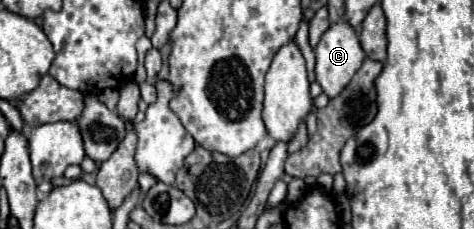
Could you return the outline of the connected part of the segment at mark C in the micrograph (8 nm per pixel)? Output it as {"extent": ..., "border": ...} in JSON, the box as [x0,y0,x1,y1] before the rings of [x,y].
{"extent":[315,21,365,99],"border":[[[347,21],[341,23],[333,23],[327,33],[323,33],[319,45],[315,47],[315,55],[317,55],[317,65],[315,65],[315,81],[321,85],[323,93],[333,99],[337,97],[353,79],[353,75],[357,73],[357,69],[361,67],[365,53],[359,45],[359,37],[357,31],[351,29],[351,25]]]}

